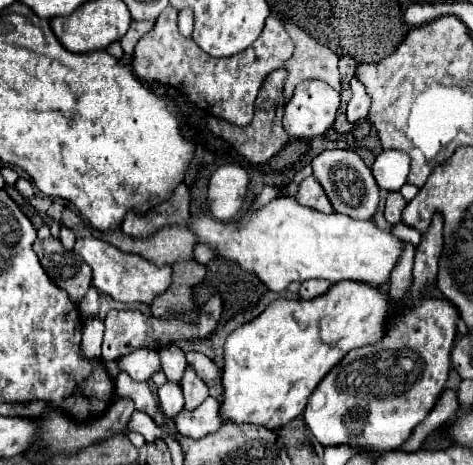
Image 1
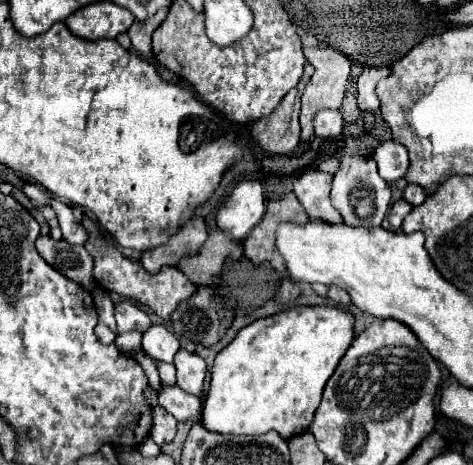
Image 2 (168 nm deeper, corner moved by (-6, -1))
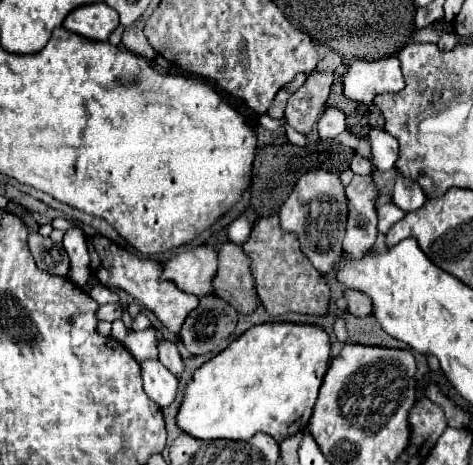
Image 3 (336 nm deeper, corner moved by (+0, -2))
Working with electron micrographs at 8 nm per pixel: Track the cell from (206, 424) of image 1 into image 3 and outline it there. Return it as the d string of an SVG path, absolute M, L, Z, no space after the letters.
M142 360L140 372L146 394L162 408L170 406L176 398L176 388L178 388L176 376L166 366L162 366L160 360Z

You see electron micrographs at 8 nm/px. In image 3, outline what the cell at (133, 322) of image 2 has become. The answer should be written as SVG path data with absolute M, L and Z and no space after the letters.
M104 304L104 306L98 306L96 310L96 318L98 320L108 320L108 322L114 322L122 316L122 308L118 304Z

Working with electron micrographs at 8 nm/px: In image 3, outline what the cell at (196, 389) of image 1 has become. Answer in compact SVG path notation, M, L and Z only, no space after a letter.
M162 340L158 344L158 360L174 374L174 376L180 376L182 370L184 370L184 364L182 364L182 358L180 358L180 352L176 348L174 342L170 340Z

